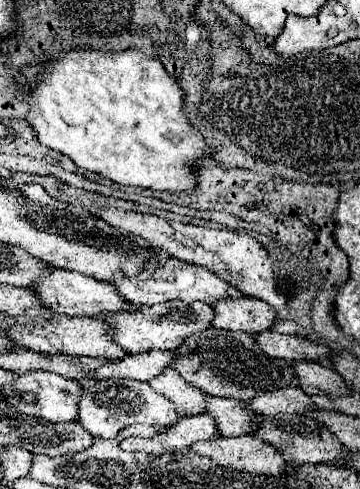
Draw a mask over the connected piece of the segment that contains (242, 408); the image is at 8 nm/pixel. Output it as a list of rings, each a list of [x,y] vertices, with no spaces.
[[[207,397],[207,413],[219,423],[219,431],[223,431],[225,437],[245,435],[253,429],[253,413],[245,401]]]

